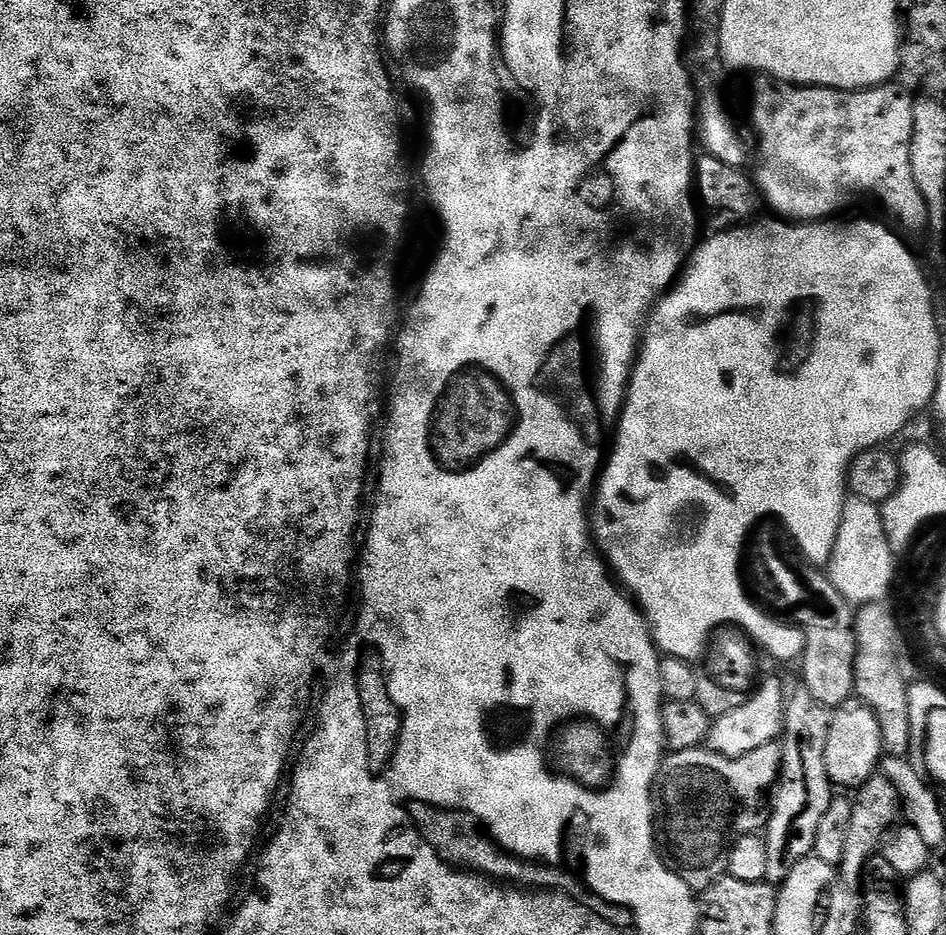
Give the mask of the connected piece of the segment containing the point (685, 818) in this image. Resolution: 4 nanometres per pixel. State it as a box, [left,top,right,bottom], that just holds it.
[652,742,781,890]

